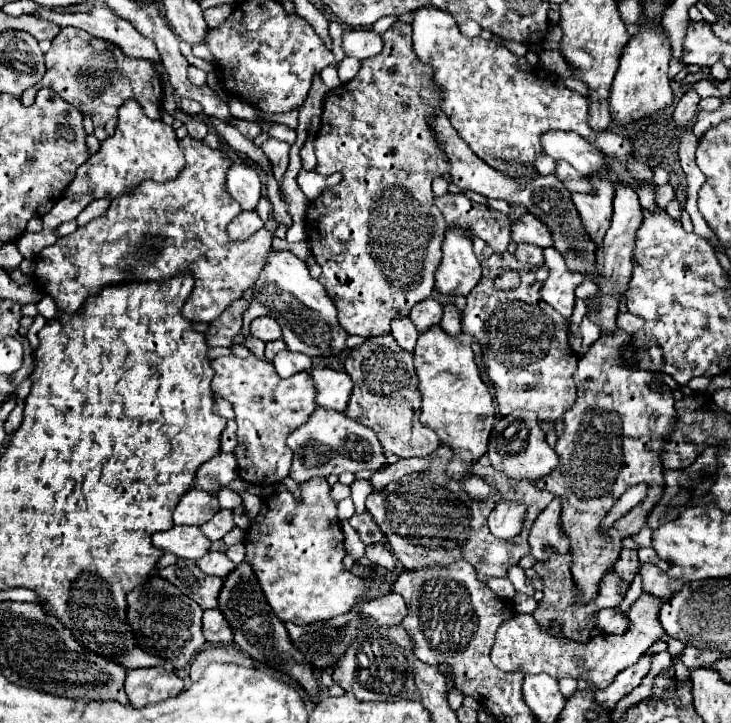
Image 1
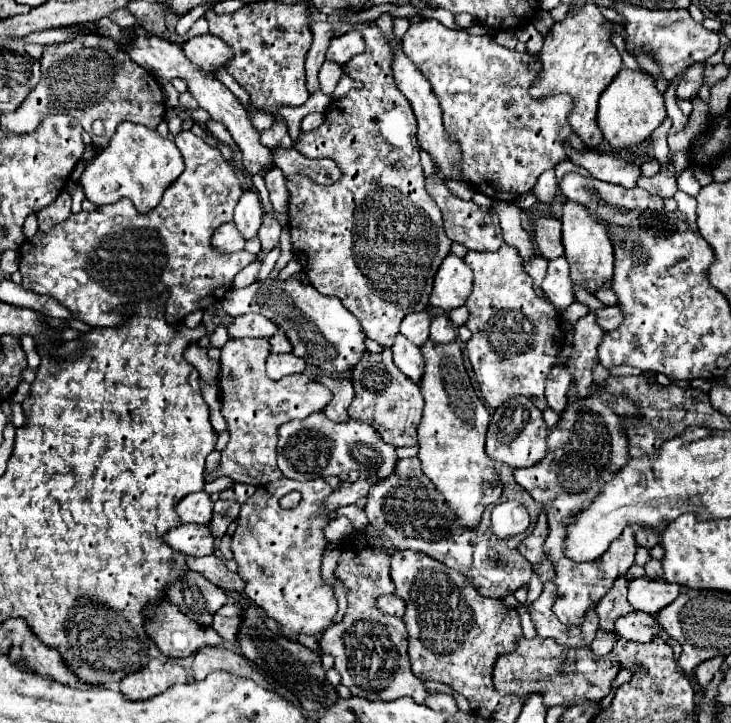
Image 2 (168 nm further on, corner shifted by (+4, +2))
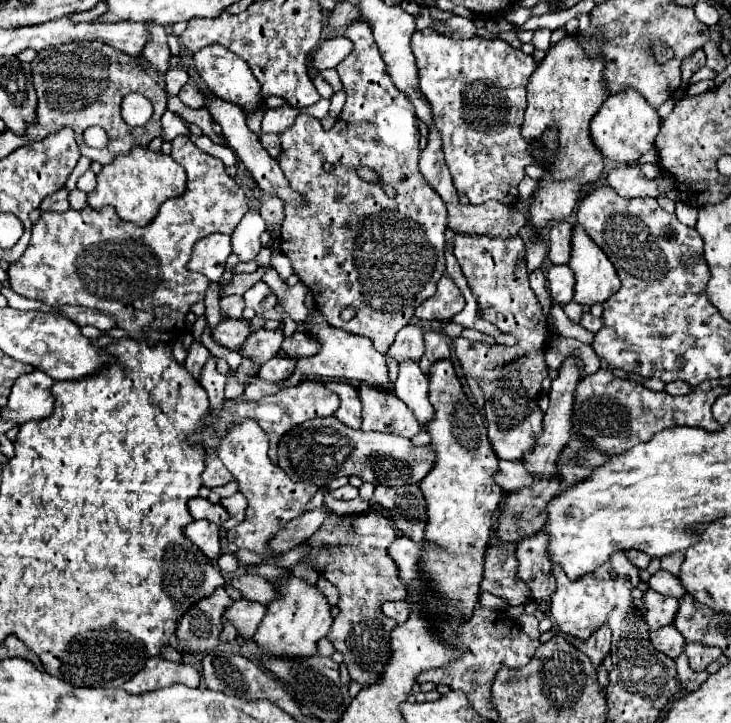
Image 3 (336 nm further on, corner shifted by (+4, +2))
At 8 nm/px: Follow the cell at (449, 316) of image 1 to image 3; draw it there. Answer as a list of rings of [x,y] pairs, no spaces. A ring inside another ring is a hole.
[[[426,331],[424,343],[426,343],[426,351],[420,359],[420,367],[422,367],[422,371],[428,373],[428,369],[434,361],[450,357],[450,347],[448,347],[446,335],[442,335],[442,331]]]

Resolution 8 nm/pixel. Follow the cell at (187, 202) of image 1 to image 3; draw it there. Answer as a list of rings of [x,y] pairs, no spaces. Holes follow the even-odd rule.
[[[176,137],[172,141],[170,155],[184,167],[188,175],[186,191],[174,199],[164,201],[150,225],[140,227],[136,223],[128,223],[118,217],[114,207],[84,207],[80,211],[68,209],[66,213],[42,213],[38,223],[32,227],[28,249],[8,269],[10,287],[26,299],[36,299],[52,307],[80,305],[102,311],[116,321],[116,327],[124,329],[132,339],[138,341],[144,339],[150,343],[170,343],[172,339],[178,339],[184,331],[186,313],[194,303],[204,301],[206,289],[210,285],[206,275],[194,273],[186,267],[194,243],[212,233],[232,233],[242,215],[248,211],[248,199],[240,185],[226,173],[224,163],[198,149],[188,137]]]

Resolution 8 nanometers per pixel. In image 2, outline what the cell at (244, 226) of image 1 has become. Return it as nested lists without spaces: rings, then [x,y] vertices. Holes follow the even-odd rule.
[[[226,223],[222,227],[218,227],[218,231],[214,231],[212,235],[212,247],[218,253],[234,253],[234,251],[242,251],[244,249],[244,239],[242,235],[238,235],[238,229],[232,223]]]

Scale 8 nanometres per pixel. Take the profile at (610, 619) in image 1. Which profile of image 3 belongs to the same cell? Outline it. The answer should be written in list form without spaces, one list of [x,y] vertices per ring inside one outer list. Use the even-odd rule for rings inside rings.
[[[674,625],[672,627],[660,627],[658,631],[654,631],[654,629],[650,629],[650,643],[658,649],[658,651],[662,651],[662,653],[666,653],[668,657],[678,657],[682,651],[684,651],[684,645],[686,645],[686,641],[682,639],[682,635],[674,629]]]

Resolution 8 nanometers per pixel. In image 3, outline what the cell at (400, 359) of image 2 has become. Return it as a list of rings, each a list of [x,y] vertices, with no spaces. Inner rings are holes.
[[[406,359],[406,363],[400,363],[398,367],[400,373],[394,383],[394,393],[414,411],[416,419],[424,427],[434,415],[434,409],[428,401],[428,375],[414,359]]]

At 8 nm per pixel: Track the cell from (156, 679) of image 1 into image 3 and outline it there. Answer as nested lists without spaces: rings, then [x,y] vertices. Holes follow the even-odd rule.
[[[152,657],[146,661],[146,667],[136,673],[130,681],[124,683],[124,689],[132,695],[146,693],[162,687],[170,687],[176,683],[184,683],[188,687],[200,685],[200,673],[186,663],[172,663],[160,657]]]

